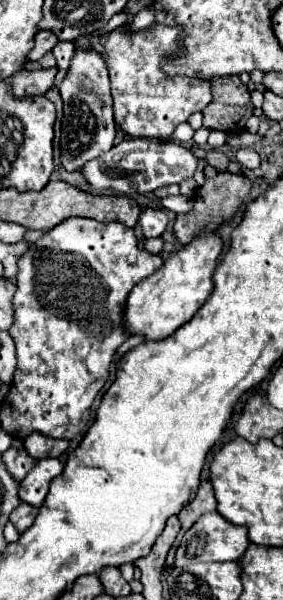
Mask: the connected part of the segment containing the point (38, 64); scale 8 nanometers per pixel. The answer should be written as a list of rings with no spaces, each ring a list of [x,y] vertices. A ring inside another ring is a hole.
[[[53,53],[43,55],[39,61],[27,61],[25,63],[25,69],[49,69],[49,67],[57,67]]]

